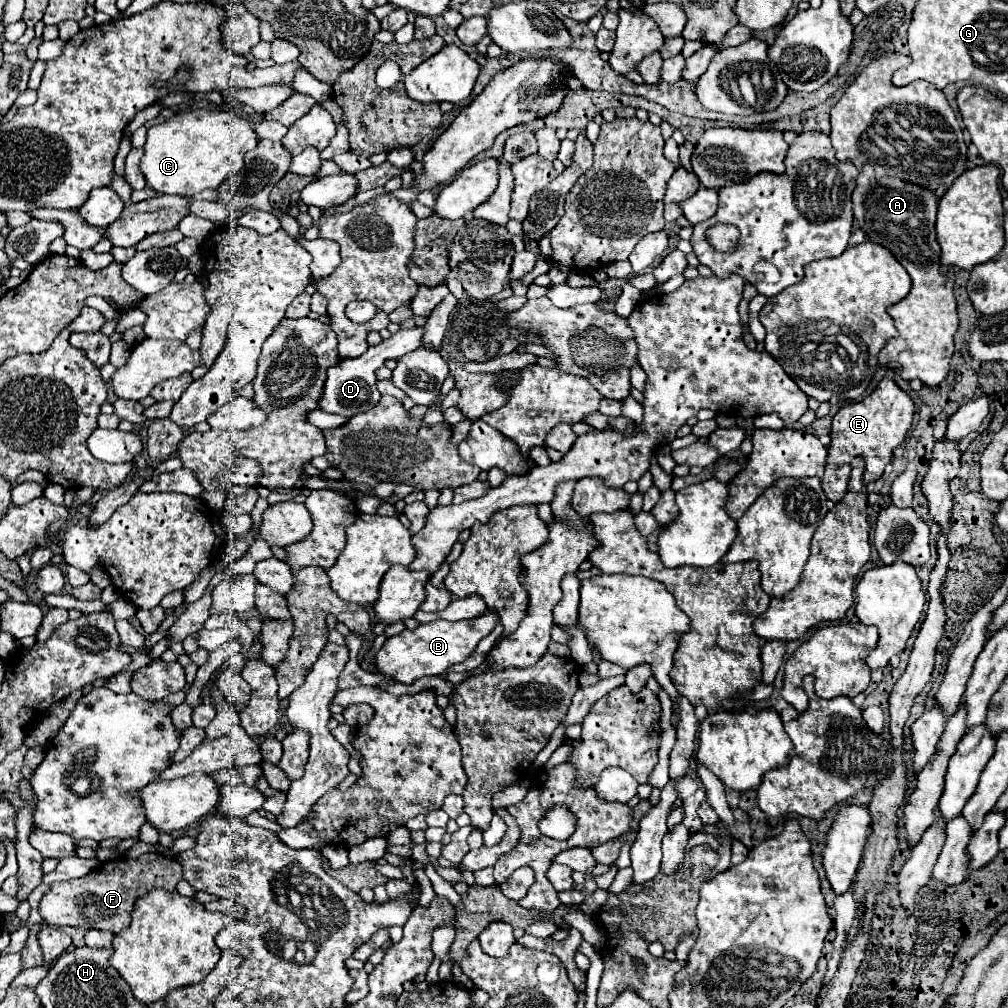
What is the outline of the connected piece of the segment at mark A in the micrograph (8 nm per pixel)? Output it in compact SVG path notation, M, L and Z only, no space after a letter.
M863 168L857 180L853 204L859 228L867 232L871 242L889 248L913 280L911 292L889 308L899 336L887 340L879 354L879 364L899 368L905 380L919 378L927 386L939 386L949 372L959 318L957 300L953 294L953 274L941 274L941 248L935 238L937 196L903 180L875 180L871 168Z

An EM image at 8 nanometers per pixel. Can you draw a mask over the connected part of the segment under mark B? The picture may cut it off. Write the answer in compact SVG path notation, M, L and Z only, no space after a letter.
M485 610L481 616L471 620L447 622L435 620L429 624L419 624L415 630L403 630L401 634L389 638L375 656L377 672L387 674L403 684L411 684L423 676L439 676L447 668L465 662L477 650L479 640L483 640L499 622L499 614Z

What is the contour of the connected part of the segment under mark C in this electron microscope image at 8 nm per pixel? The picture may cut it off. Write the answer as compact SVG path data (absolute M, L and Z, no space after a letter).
M189 110L179 112L165 124L147 130L141 172L147 186L157 194L195 196L203 190L219 188L227 178L243 168L243 156L257 148L257 134L251 122L229 110Z

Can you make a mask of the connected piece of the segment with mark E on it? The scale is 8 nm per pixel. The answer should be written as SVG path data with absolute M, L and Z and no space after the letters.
M891 368L885 378L879 382L879 386L863 398L861 402L855 404L845 404L835 416L833 416L833 426L831 426L831 444L829 444L829 456L827 456L827 466L825 474L821 478L823 490L829 500L839 502L849 484L849 470L851 470L851 460L855 456L863 456L867 464L867 482L879 480L883 476L885 466L891 460L891 454L897 446L903 444L915 416L915 404L909 398L907 392L903 392L895 380L895 370Z

